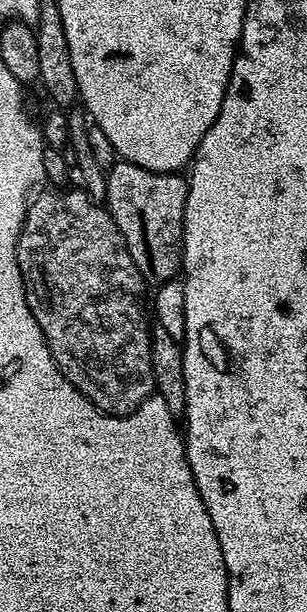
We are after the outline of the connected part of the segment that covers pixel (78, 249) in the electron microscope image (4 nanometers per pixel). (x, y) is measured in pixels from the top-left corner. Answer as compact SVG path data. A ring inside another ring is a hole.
M81 188L68 190L69 189L66 189L64 192L53 192L57 194L39 195L40 193L38 193L36 197L30 201L26 209L25 223L23 224L21 235L17 241L17 263L19 264L19 272L23 276L27 304L31 308L31 312L35 316L35 320L41 330L49 330L49 322L53 322L53 318L49 318L49 314L61 314L61 310L49 310L49 306L57 306L57 298L77 298L77 306L81 306L81 322L113 322L113 330L129 330L129 338L133 338L133 346L129 346L129 354L125 354L125 350L121 350L121 362L125 362L125 366L129 366L129 374L133 374L133 378L137 378L137 382L141 382L141 386L133 386L133 390L137 390L137 398L147 398L150 394L154 393L155 388L149 384L149 373L152 372L150 346L151 326L150 323L145 323L144 314L145 308L147 310L147 300L145 304L146 280L139 272L139 268L135 268L135 260L131 260L131 252L127 248L127 240L123 240L123 232L119 232L119 228L115 224L115 220L109 214L108 209L106 209L104 205L93 202Z

